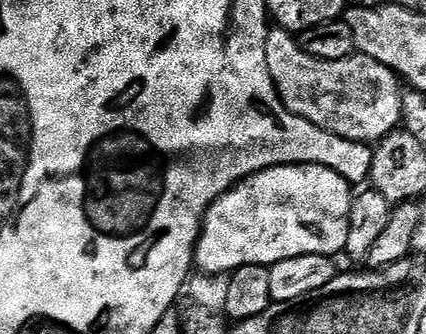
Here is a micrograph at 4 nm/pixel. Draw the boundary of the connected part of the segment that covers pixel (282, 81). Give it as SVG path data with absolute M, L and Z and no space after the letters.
M273 26L266 37L266 69L270 69L282 105L318 129L372 145L401 126L401 80L370 57L357 53L342 61L322 61L303 51L293 32Z

